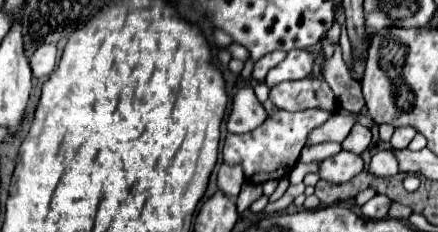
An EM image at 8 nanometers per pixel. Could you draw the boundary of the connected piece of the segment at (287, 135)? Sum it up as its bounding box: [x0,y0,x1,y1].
[223,109,333,183]

